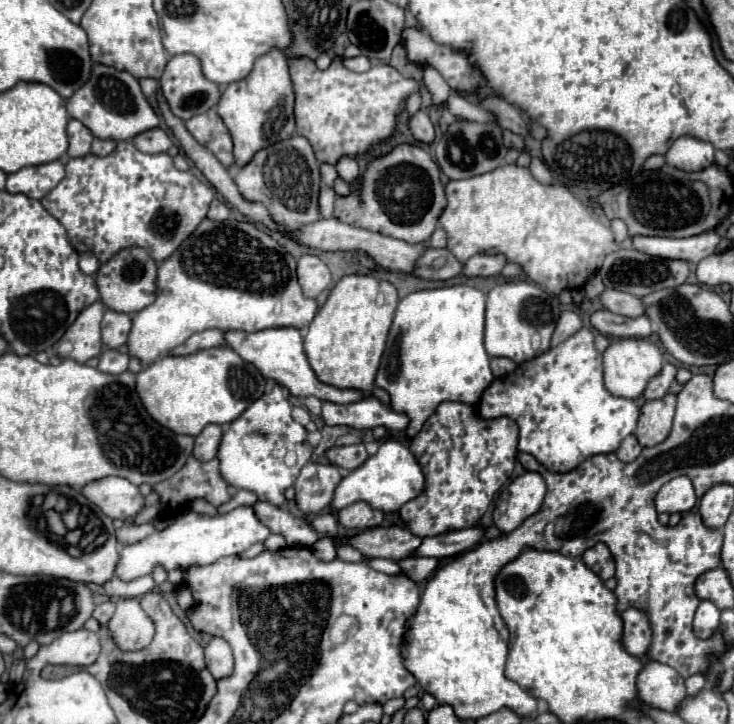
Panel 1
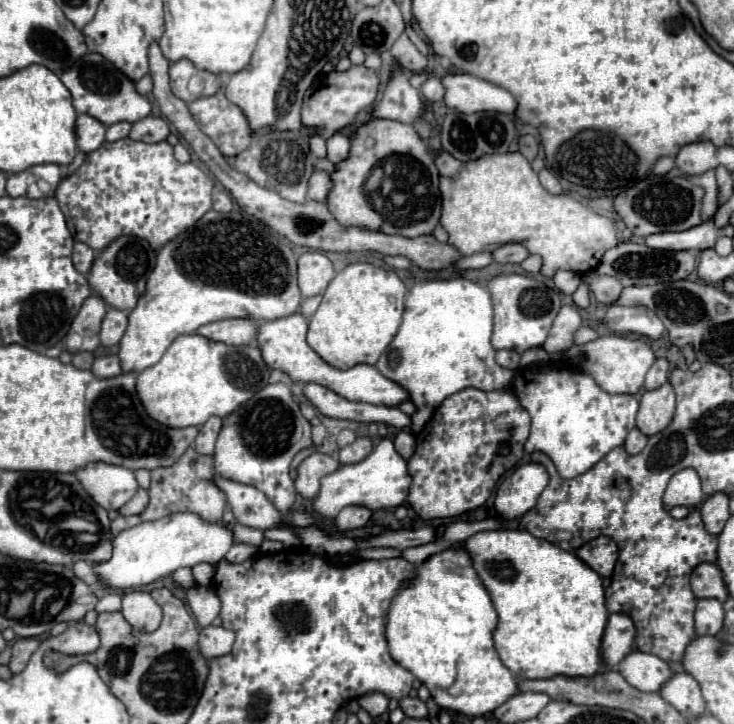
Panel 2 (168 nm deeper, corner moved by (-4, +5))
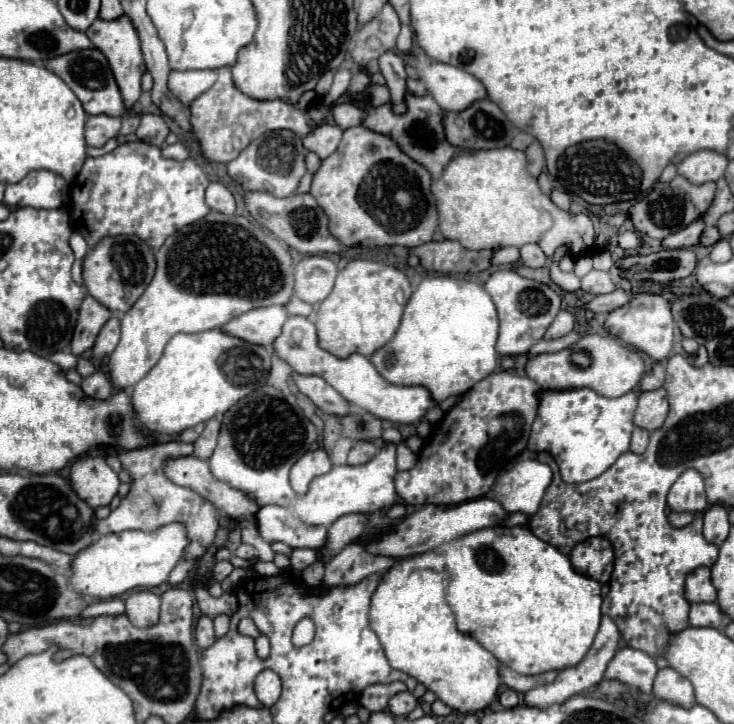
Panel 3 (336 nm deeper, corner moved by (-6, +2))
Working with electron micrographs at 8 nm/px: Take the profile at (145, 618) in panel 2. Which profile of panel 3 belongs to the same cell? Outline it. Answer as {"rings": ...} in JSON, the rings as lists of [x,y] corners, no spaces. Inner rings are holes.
{"rings":[[[140,590],[126,598],[126,616],[138,628],[156,624],[160,616],[160,596],[152,590]]]}

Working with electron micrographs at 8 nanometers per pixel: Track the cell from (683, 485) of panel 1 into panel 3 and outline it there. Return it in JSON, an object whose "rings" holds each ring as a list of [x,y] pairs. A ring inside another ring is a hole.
{"rings":[[[686,470],[672,484],[668,492],[668,508],[674,512],[702,512],[706,510],[704,480],[698,470]]]}

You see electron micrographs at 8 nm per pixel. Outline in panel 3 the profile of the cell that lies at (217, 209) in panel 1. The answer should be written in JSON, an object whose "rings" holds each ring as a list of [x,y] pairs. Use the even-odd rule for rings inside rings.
{"rings":[[[210,182],[210,186],[206,188],[206,204],[214,212],[222,212],[222,214],[236,212],[236,202],[234,202],[232,192],[220,182]]]}

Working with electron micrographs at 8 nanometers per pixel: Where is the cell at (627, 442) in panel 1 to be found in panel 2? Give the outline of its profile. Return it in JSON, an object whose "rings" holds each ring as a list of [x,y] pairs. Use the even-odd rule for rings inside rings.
{"rings":[[[632,429],[632,431],[628,433],[628,437],[626,437],[624,449],[626,449],[630,455],[636,455],[636,453],[640,453],[640,451],[644,449],[646,441],[648,441],[648,437],[646,437],[644,433],[640,433],[640,429]]]}

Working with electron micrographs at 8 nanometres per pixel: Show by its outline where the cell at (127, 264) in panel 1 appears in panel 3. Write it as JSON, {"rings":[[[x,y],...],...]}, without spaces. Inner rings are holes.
{"rings":[[[108,236],[102,238],[82,260],[84,286],[108,310],[128,312],[156,272],[156,260],[150,246],[138,236]]]}

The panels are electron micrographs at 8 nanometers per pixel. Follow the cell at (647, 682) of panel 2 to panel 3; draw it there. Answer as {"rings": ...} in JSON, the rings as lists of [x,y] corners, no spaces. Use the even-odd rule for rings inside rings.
{"rings":[[[630,646],[620,648],[610,660],[604,678],[620,680],[642,694],[652,694],[652,682],[656,678],[658,666],[652,656],[642,650],[634,650]]]}

